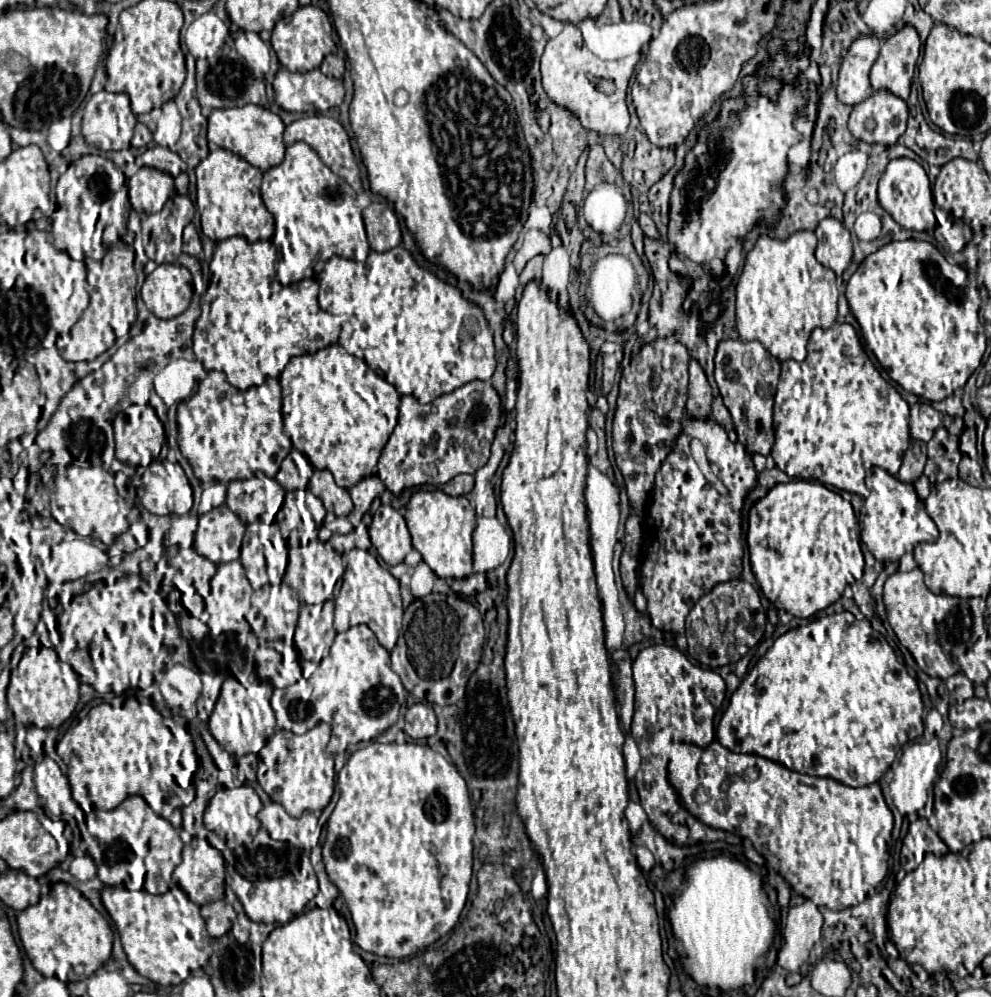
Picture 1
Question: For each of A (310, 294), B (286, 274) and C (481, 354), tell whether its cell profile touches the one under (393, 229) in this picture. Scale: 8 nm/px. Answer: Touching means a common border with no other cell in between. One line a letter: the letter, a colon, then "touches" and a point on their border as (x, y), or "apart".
A: apart
B: touches (367, 240)
C: touches (385, 250)

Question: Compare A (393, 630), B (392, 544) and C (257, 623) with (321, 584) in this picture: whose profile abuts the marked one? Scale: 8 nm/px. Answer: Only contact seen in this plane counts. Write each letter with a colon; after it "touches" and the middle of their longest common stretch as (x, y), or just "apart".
A: touches (344, 570)
B: apart
C: touches (293, 592)

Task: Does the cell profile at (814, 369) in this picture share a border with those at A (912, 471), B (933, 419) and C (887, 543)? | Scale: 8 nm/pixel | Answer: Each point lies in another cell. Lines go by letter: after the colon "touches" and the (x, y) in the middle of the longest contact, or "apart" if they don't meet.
A: touches (899, 467)
B: touches (908, 423)
C: touches (864, 478)

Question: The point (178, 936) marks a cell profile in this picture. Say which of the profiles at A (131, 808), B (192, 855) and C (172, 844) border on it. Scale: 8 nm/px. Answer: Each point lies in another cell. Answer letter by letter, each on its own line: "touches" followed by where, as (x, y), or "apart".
A: touches (123, 886)
B: touches (189, 897)
C: touches (154, 893)

